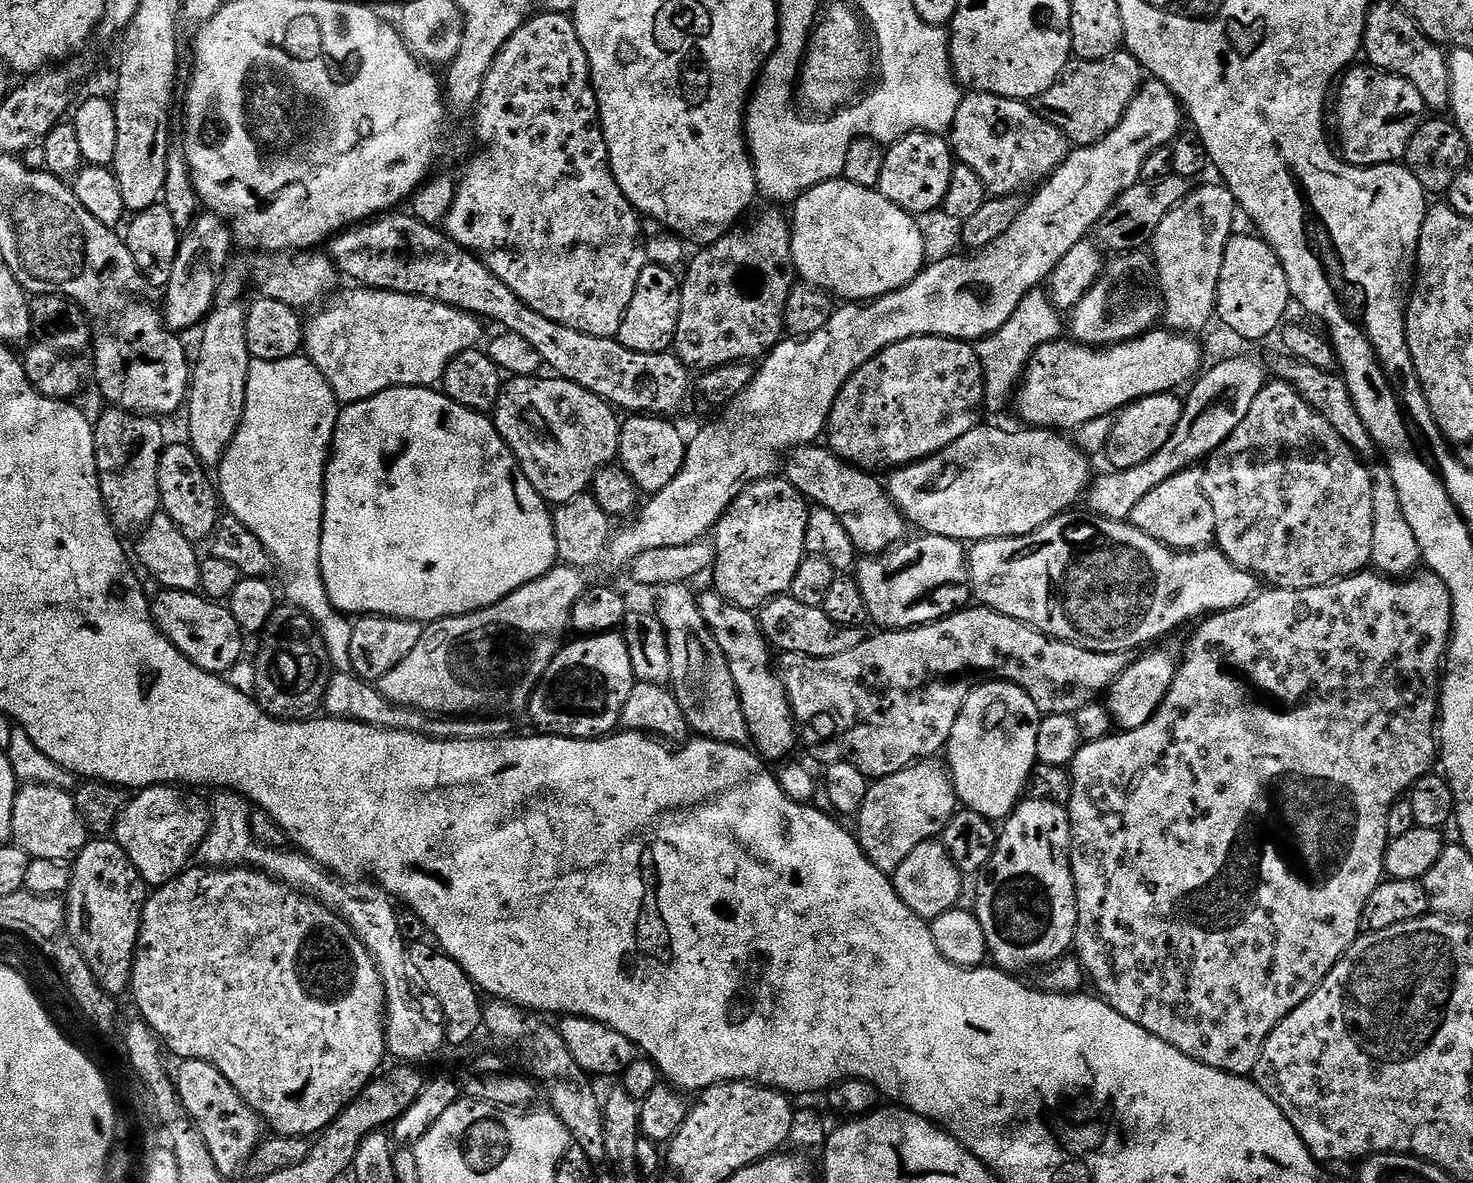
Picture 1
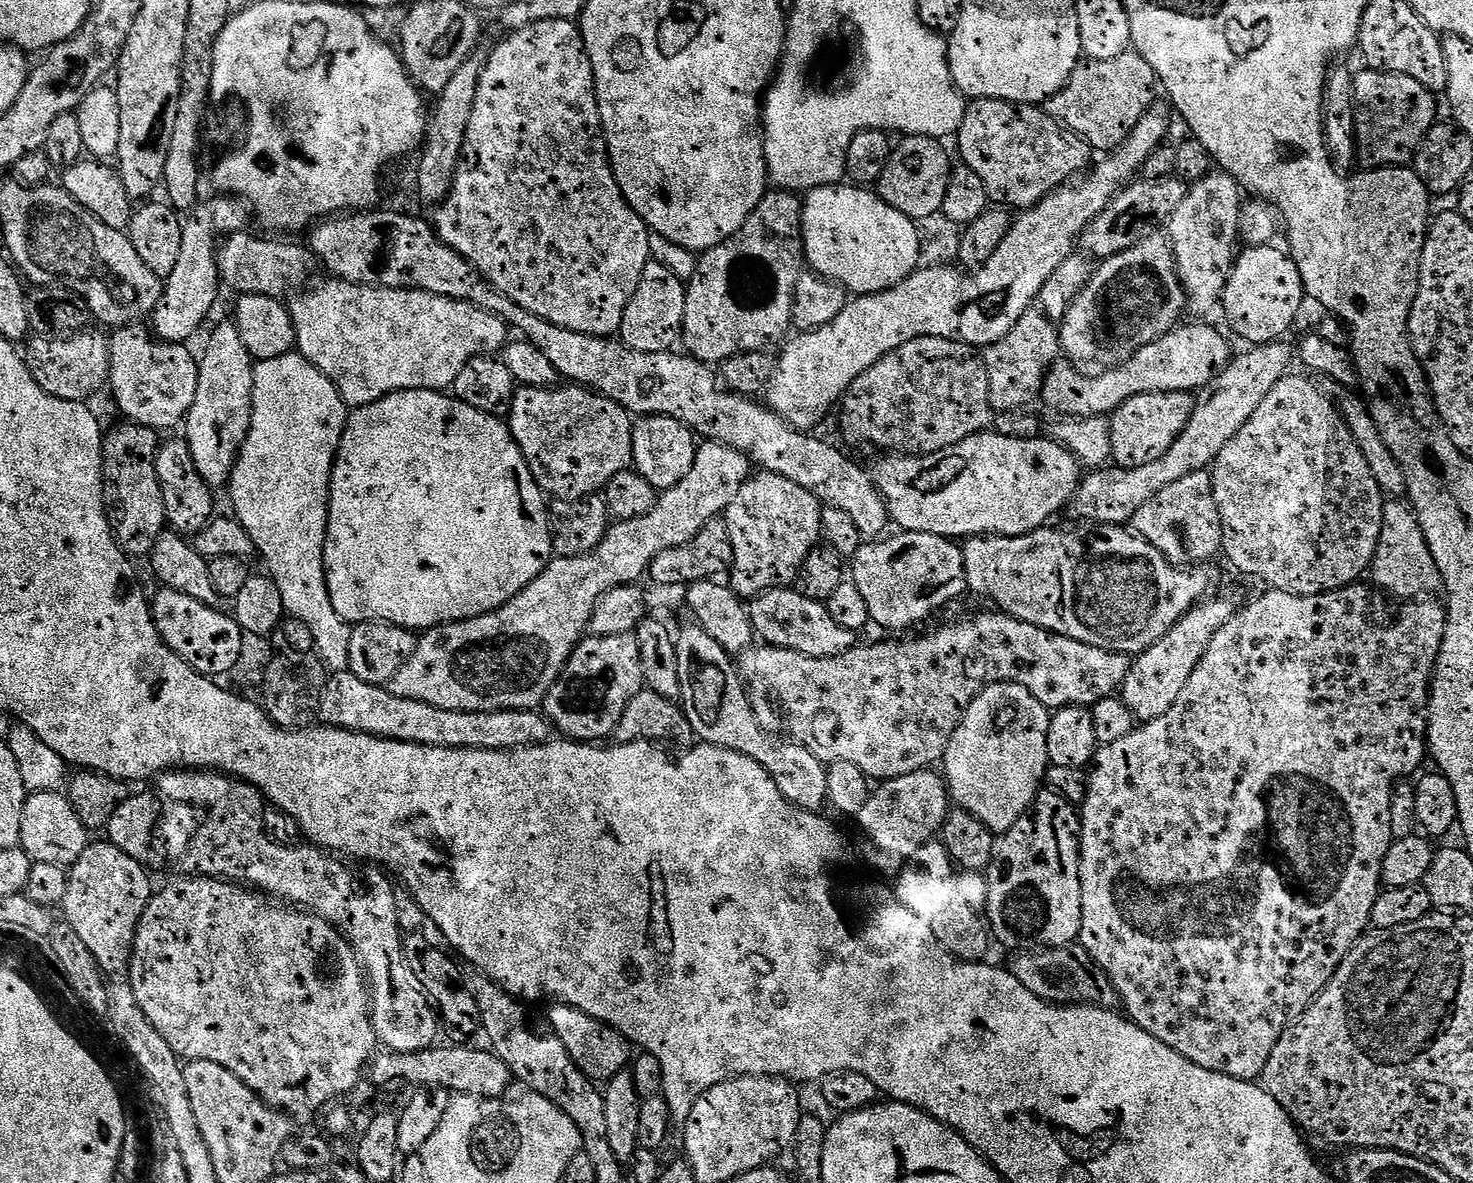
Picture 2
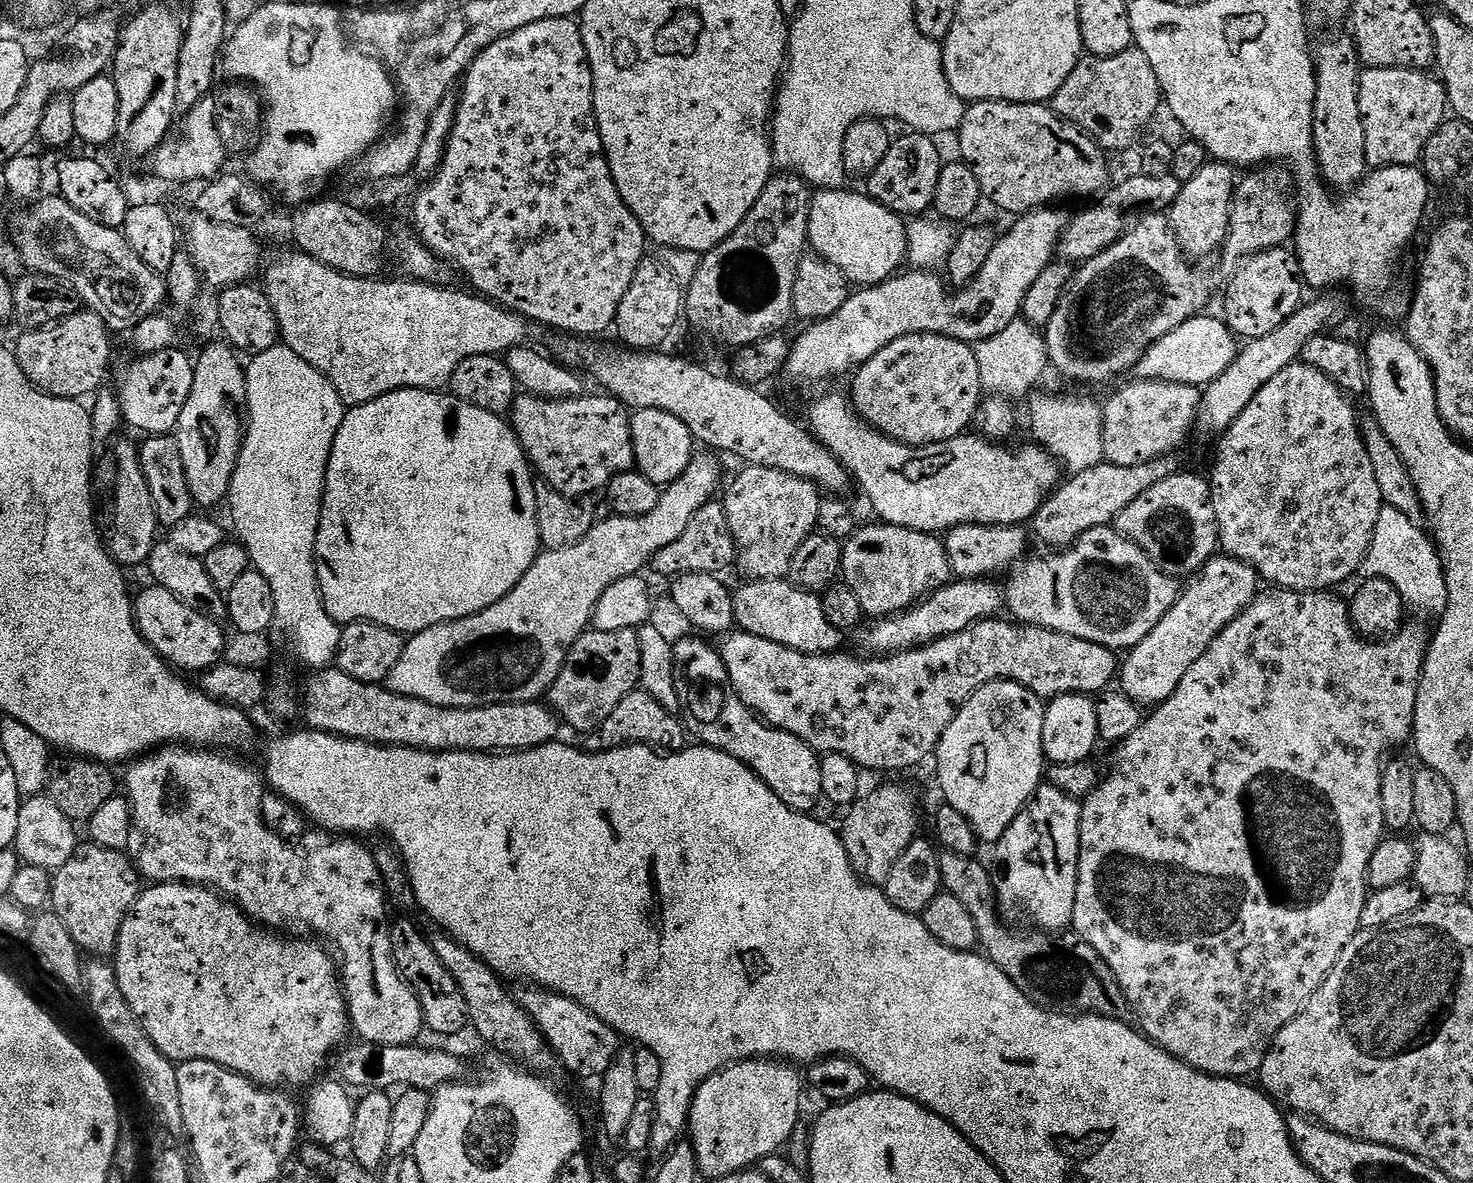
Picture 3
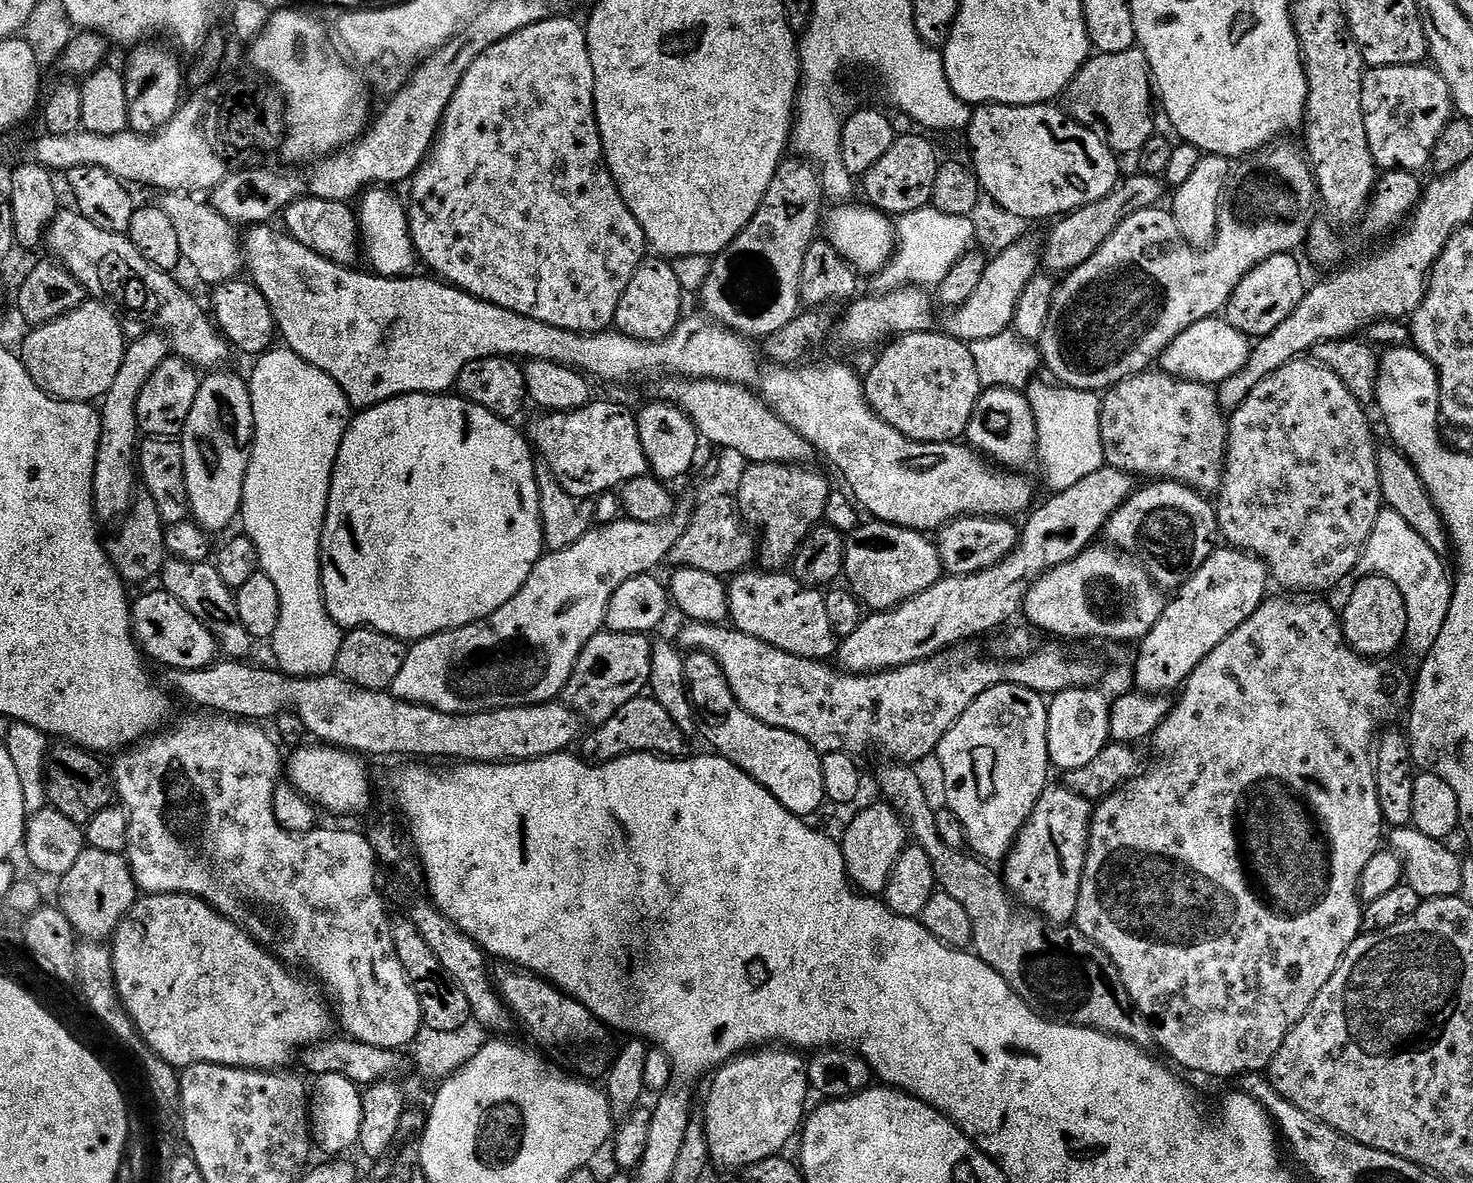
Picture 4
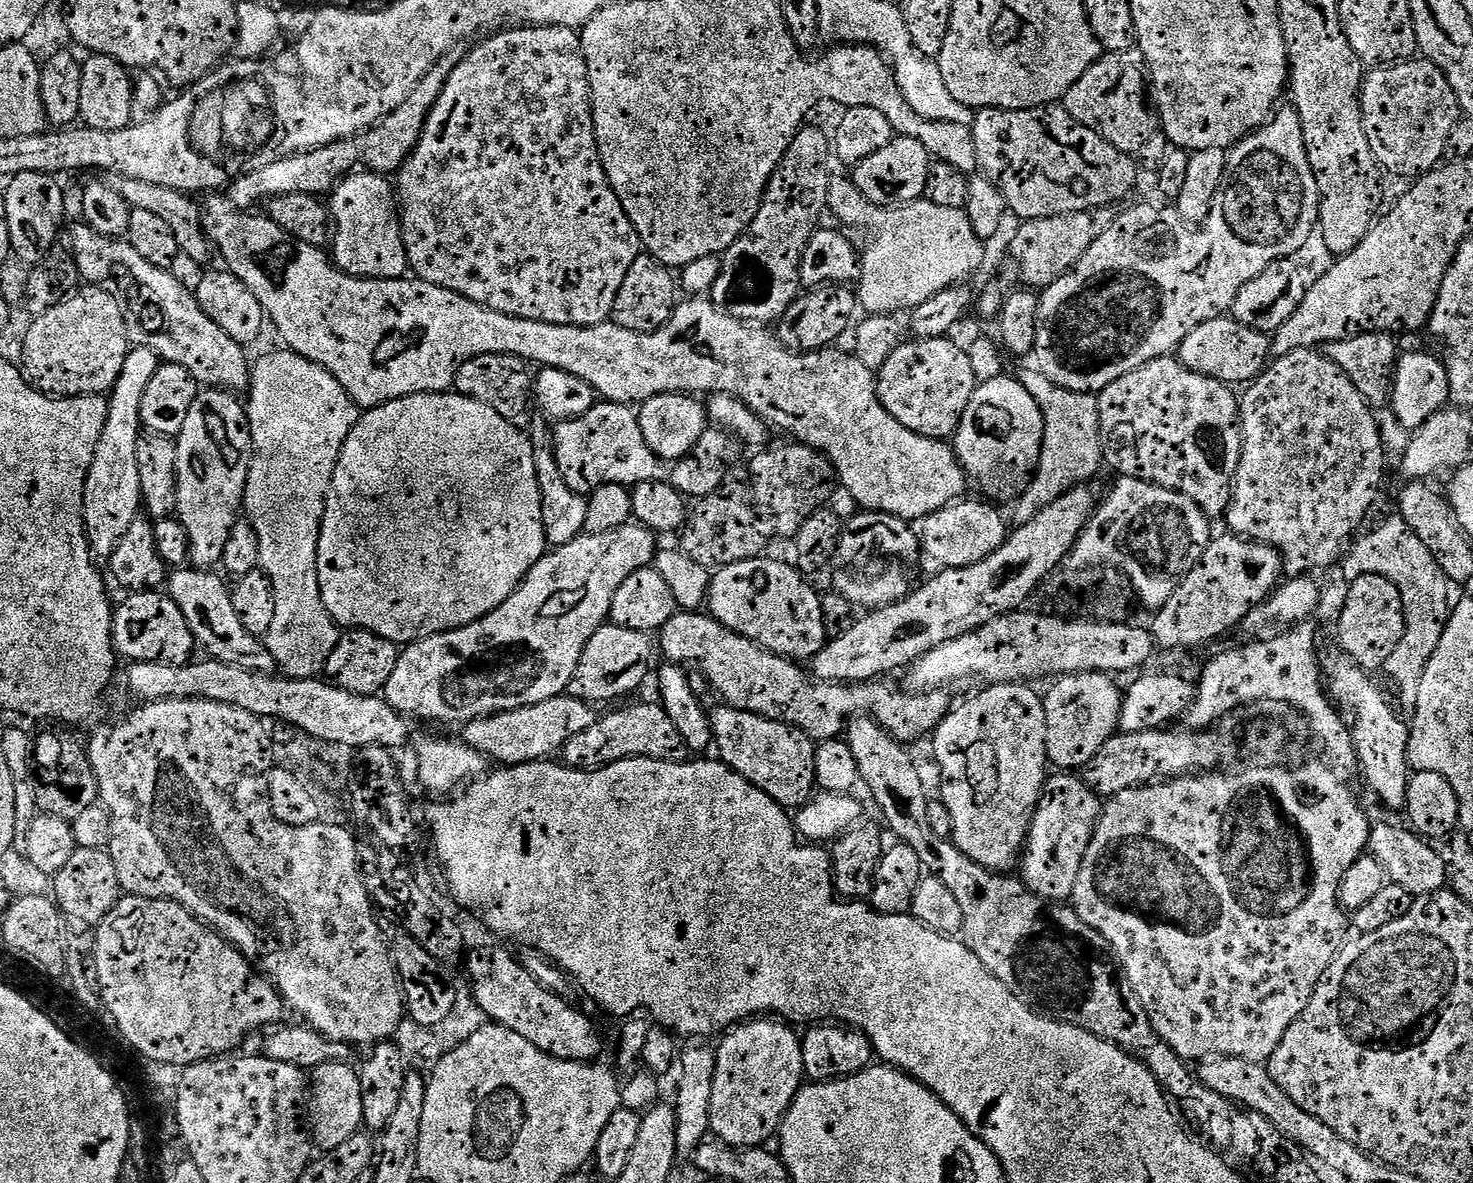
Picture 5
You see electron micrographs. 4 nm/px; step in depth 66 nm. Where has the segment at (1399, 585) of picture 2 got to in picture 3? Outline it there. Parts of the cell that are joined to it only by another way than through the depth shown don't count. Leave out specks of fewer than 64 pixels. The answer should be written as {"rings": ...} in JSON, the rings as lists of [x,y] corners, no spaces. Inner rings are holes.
{"rings":[[[1387,506],[1380,509],[1378,514],[1378,526],[1374,526],[1374,538],[1372,545],[1368,547],[1368,559],[1366,561],[1366,572],[1369,577],[1385,580],[1404,599],[1405,605],[1424,616],[1439,618],[1443,616],[1448,608],[1448,591],[1446,590],[1446,578],[1444,577],[1444,563],[1440,560],[1440,553],[1429,533],[1422,532],[1420,526],[1404,514],[1398,514],[1398,510]]]}

